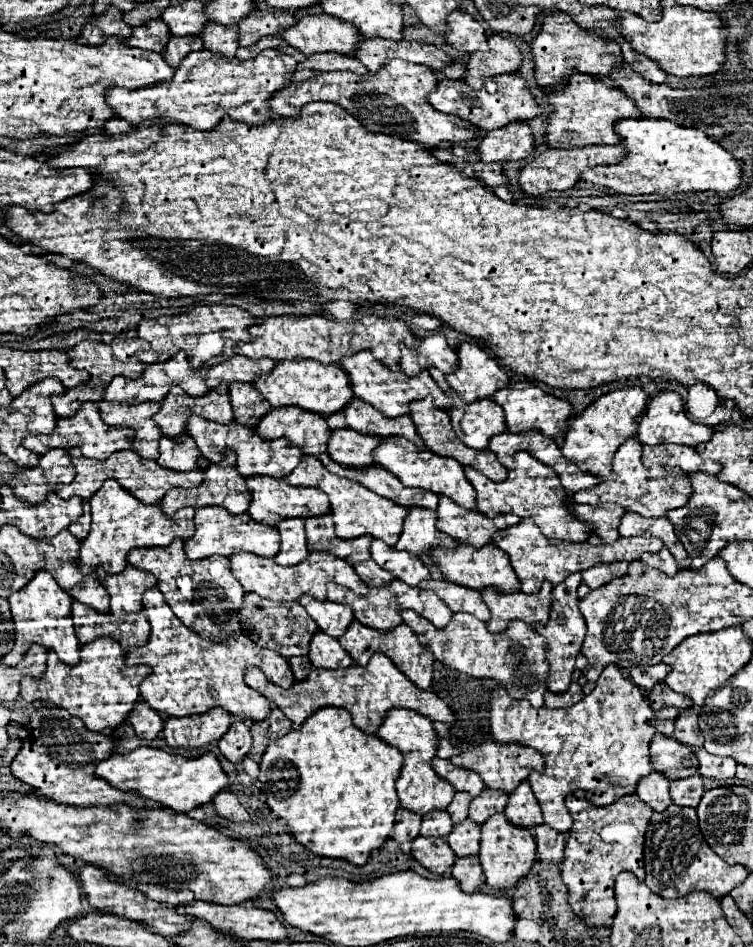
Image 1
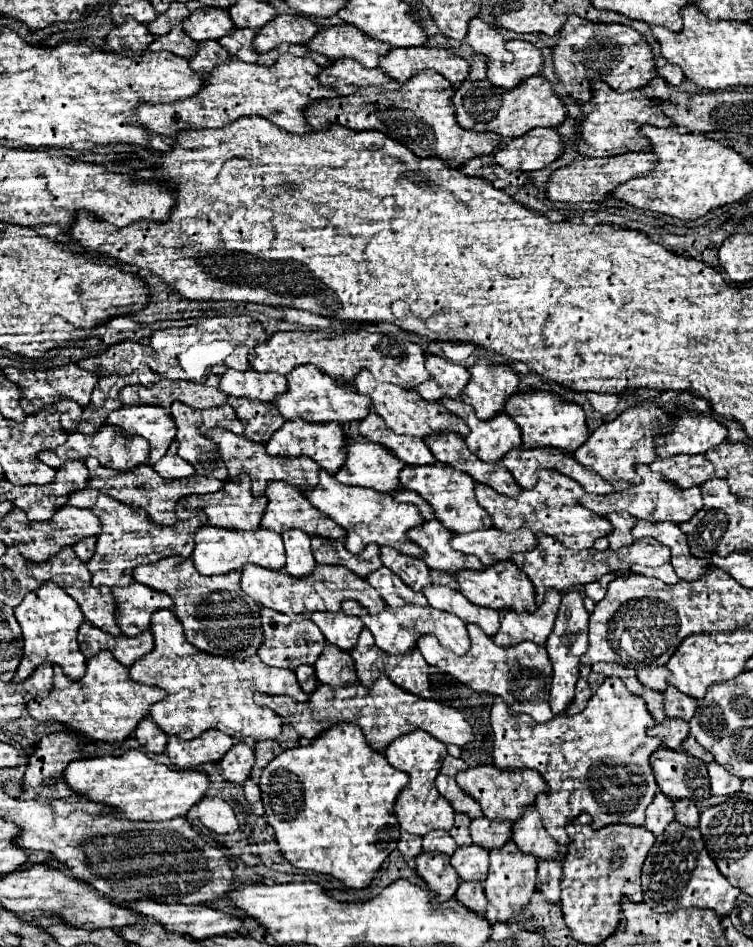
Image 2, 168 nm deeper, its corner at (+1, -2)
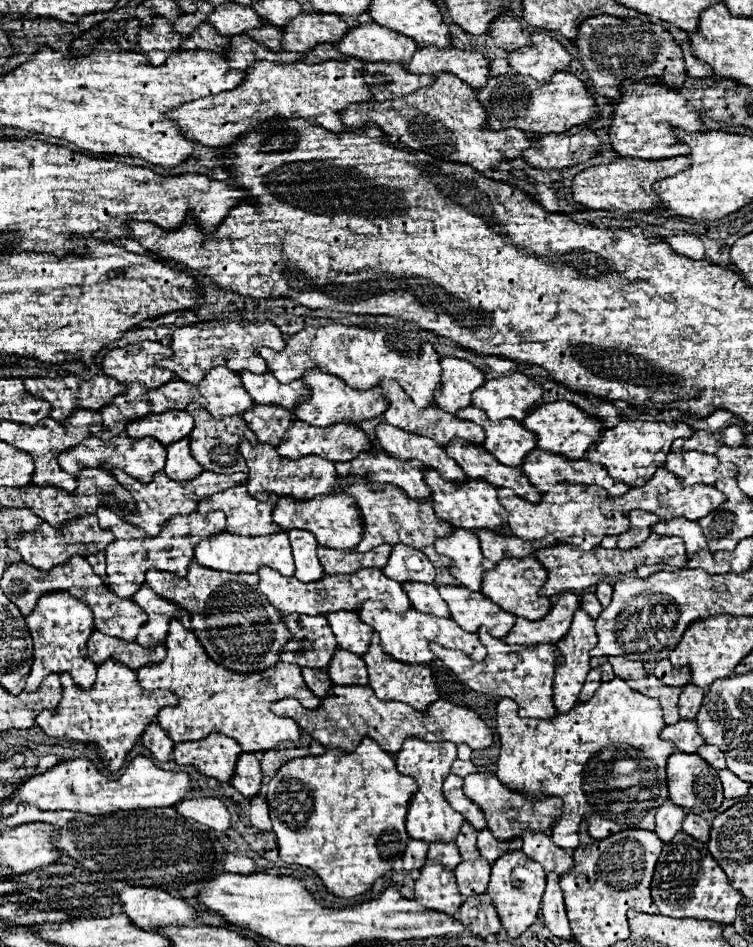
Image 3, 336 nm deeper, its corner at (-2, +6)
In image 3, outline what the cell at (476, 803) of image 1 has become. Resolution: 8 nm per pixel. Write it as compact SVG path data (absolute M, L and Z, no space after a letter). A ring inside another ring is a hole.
M482 829L478 831L478 849L480 849L480 855L486 859L486 861L496 861L496 857L500 857L500 853L504 851L512 851L512 849L520 849L520 837L514 837L512 841L500 841L496 839L488 829Z

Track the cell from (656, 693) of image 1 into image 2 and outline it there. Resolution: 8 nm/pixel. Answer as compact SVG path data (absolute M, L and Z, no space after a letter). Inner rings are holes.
M667 687L665 695L665 713L667 717L677 717L683 721L689 721L697 709L697 699L683 695L679 689L675 687Z

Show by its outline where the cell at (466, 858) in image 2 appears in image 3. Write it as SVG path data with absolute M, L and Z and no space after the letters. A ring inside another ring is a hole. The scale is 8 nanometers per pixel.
M484 857L474 859L474 861L464 859L462 863L456 865L454 875L458 881L458 889L464 897L484 893L490 881L490 863Z

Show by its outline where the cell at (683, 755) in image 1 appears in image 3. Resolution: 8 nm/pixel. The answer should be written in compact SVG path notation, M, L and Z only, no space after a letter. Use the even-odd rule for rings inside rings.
M674 751L668 757L666 775L668 775L668 795L676 805L686 807L688 811L700 811L700 813L720 807L724 795L722 795L722 783L720 783L718 771L712 765L708 765L708 761L704 761L700 755Z

